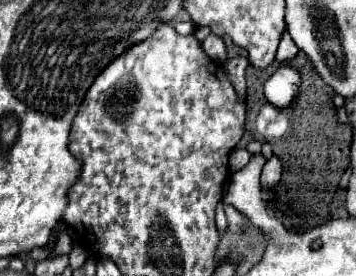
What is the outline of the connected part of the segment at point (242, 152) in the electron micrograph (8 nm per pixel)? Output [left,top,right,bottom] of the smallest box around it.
[229,148,249,172]

